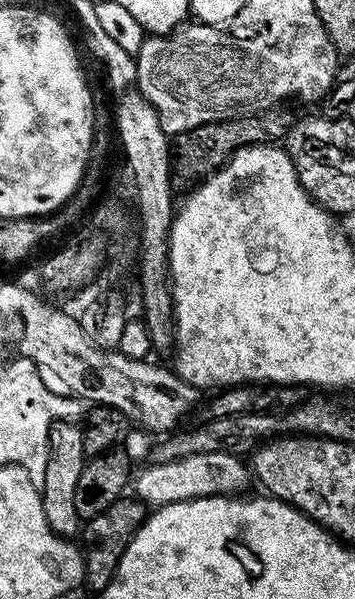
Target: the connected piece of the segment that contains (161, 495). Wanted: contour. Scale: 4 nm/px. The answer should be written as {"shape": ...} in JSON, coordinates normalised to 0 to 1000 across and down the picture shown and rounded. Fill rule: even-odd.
{"shape":[[[634,753],[614,756],[546,756],[465,773],[428,773],[377,800],[377,826],[420,848],[465,846],[538,833],[577,833],[594,826],[662,828],[687,823],[704,803],[704,780],[673,760]],[[383,813],[383,820],[380,820]]]}

